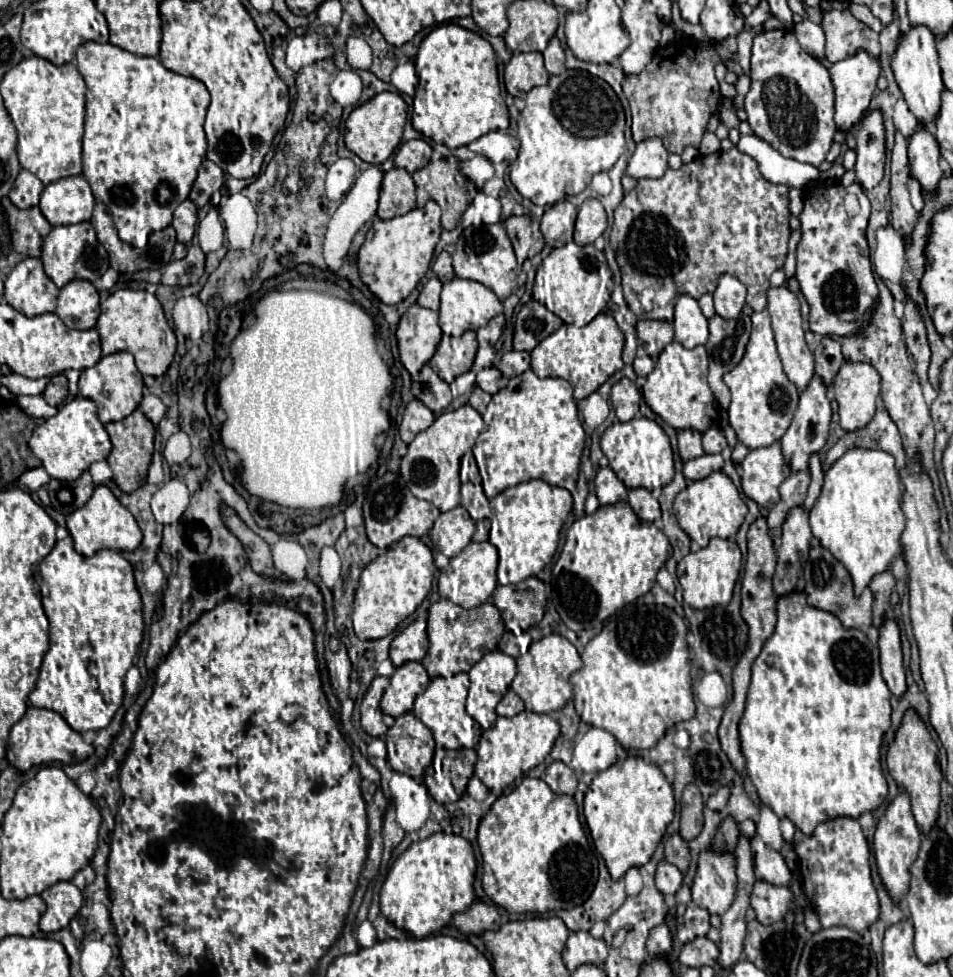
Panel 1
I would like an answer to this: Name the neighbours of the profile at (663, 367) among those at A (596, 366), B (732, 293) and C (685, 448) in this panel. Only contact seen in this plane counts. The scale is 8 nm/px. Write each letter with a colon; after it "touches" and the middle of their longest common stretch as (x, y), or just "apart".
A: apart
B: apart
C: touches (691, 429)

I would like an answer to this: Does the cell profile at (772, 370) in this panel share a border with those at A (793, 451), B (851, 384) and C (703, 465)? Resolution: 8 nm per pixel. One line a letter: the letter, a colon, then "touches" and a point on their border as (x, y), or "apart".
A: touches (792, 418)
B: apart
C: apart

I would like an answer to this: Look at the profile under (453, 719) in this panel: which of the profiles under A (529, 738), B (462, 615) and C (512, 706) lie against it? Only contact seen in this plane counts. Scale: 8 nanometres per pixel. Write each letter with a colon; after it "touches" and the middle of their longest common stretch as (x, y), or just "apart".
A: touches (479, 739)
B: touches (448, 676)
C: apart

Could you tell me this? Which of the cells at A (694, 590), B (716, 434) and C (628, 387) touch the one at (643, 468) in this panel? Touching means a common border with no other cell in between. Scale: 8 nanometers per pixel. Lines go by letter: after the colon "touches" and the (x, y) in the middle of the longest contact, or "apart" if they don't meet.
A: apart
B: apart
C: touches (628, 420)

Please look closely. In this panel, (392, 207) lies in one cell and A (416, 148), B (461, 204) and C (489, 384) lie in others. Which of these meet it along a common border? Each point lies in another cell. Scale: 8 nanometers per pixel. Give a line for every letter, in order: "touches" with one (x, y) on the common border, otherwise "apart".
A: touches (404, 169)
B: touches (415, 189)
C: apart

